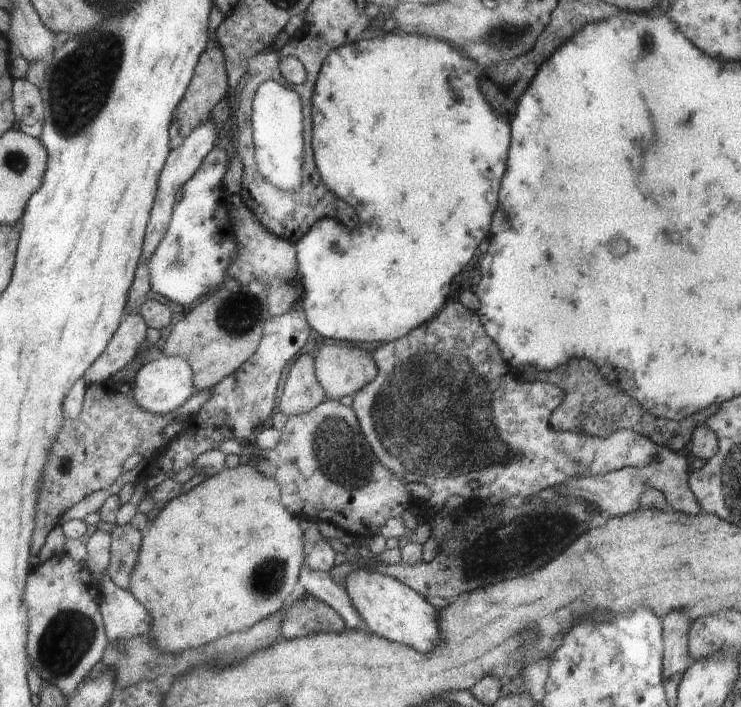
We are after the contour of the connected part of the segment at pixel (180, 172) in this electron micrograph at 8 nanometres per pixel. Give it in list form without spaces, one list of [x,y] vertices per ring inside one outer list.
[[[208,121],[208,124],[201,124],[195,128],[183,141],[174,147],[171,152],[170,158],[164,167],[163,174],[160,175],[159,192],[156,195],[155,204],[152,207],[151,222],[148,223],[147,240],[144,243],[144,252],[142,262],[139,263],[138,270],[136,271],[136,280],[132,284],[131,295],[128,296],[128,306],[132,306],[138,298],[142,298],[144,294],[150,291],[150,272],[148,272],[148,260],[154,254],[158,244],[162,242],[166,236],[166,230],[170,228],[170,221],[174,206],[176,206],[176,194],[188,180],[190,180],[195,172],[200,168],[202,161],[206,155],[218,144],[218,126],[213,121]]]

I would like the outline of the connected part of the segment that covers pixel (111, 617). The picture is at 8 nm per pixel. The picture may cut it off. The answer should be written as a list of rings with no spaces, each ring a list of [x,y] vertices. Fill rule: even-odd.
[[[107,573],[100,578],[100,596],[108,640],[130,640],[148,635],[154,627],[151,613],[128,589],[120,588]]]

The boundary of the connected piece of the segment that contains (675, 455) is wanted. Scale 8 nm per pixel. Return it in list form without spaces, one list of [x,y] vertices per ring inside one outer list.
[[[688,443],[682,450],[674,452],[666,447],[659,448],[659,454],[652,462],[640,468],[626,467],[618,471],[607,472],[596,476],[578,477],[567,480],[566,483],[559,485],[558,489],[561,496],[581,497],[588,500],[598,508],[599,511],[608,512],[610,517],[622,516],[640,508],[640,500],[648,487],[663,492],[669,506],[674,511],[684,514],[695,515],[701,511],[694,494],[688,484],[688,473],[690,464],[688,458],[691,456],[692,443]]]

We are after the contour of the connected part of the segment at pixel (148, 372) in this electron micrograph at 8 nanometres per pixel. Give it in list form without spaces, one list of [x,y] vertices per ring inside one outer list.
[[[159,354],[156,360],[144,362],[132,379],[135,387],[135,399],[140,408],[157,415],[176,412],[194,394],[194,373],[187,357],[164,356]]]

